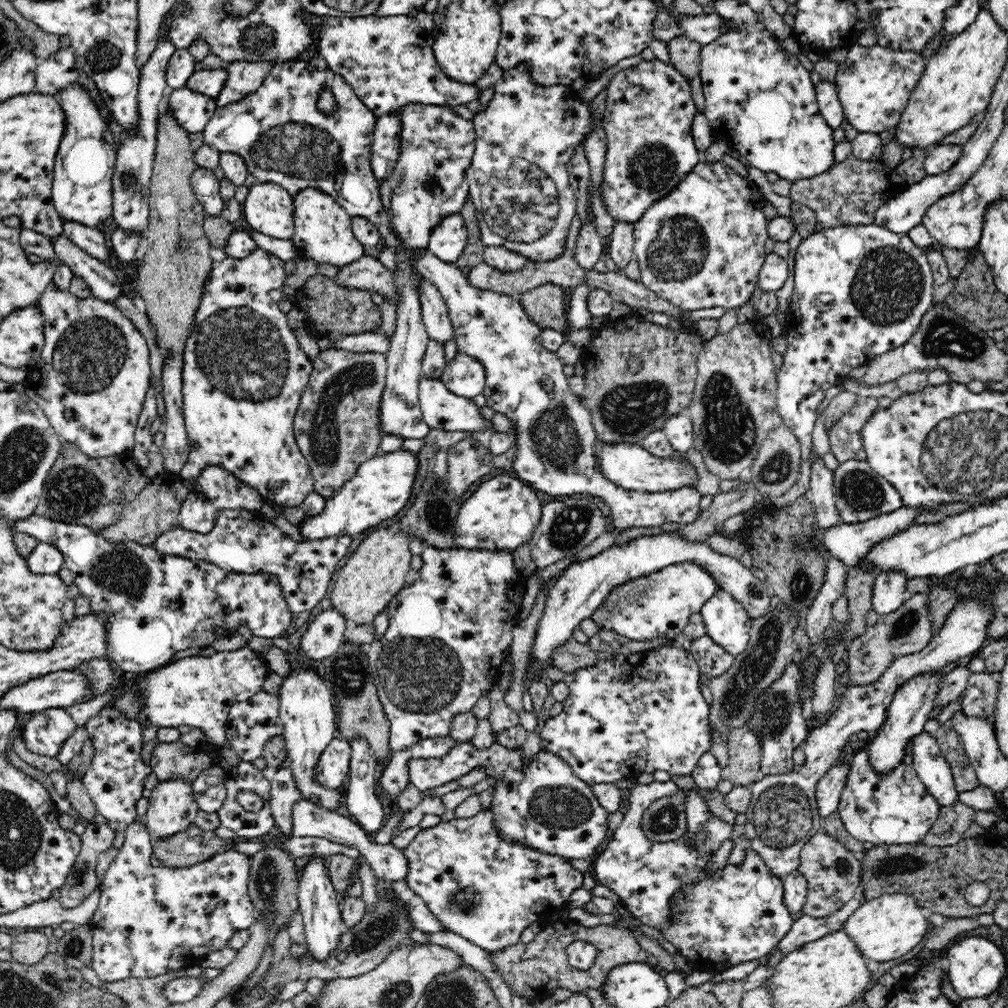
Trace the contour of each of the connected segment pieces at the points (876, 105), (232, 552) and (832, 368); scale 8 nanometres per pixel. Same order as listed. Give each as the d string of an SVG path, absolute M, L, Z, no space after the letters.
M858 42L851 44L835 76L838 101L845 120L858 133L880 134L894 129L900 123L926 63L920 52L895 51L878 43L873 46L859 45Z
M234 509L220 512L212 532L200 534L176 527L156 537L151 547L164 556L202 560L238 574L276 577L289 610L298 615L312 611L326 596L338 562L346 556L350 536L296 541L275 527L260 511Z
M867 224L865 226L844 226L835 227L832 229L824 229L821 232L816 232L807 240L802 240L800 247L797 250L795 259L795 276L794 289L790 299L789 308L786 312L787 320L784 333L787 340L786 351L781 354L782 362L778 367L776 374L777 381L777 414L781 416L783 424L790 427L800 441L800 449L802 450L802 460L808 459L812 447L812 430L814 422L818 418L818 406L825 398L826 391L833 386L840 385L848 378L852 370L856 366L862 366L869 363L876 356L880 356L888 351L893 351L895 348L902 346L919 327L920 321L924 313L933 305L934 292L936 286L932 274L932 267L927 259L927 250L916 247L908 234L896 235L888 230L876 226L876 224Z

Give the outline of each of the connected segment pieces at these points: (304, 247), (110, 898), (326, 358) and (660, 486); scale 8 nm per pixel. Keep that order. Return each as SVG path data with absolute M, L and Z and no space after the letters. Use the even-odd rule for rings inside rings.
M305 188L293 195L293 203L294 237L292 242L301 256L314 258L318 263L331 263L343 267L365 254L365 246L353 234L353 216L350 216L332 196L315 188Z
M136 819L132 824L127 826L125 830L124 844L118 849L118 854L114 861L108 867L104 880L101 887L101 896L97 909L91 918L91 929L93 932L93 954L91 967L96 972L98 978L110 984L110 982L120 982L120 980L126 979L149 979L154 978L176 969L184 967L191 967L198 969L198 961L203 960L205 956L212 951L221 949L225 946L226 941L236 932L237 930L247 929L256 920L256 907L252 899L249 897L248 881L249 881L249 870L250 870L250 858L246 855L242 855L232 850L224 850L216 854L214 857L206 860L205 862L192 865L184 868L176 867L163 867L162 865L154 867L150 864L150 851L151 846L150 833L148 829L144 828L143 819Z
M340 347L321 349L311 360L311 380L300 399L293 431L307 460L314 490L325 499L332 496L358 467L379 453L379 406L387 374L387 353L352 352Z
M596 442L593 452L594 464L601 476L612 484L628 491L660 492L674 490L683 486L692 487L697 482L695 469L689 465L683 455L664 460L652 456L639 443L601 443Z

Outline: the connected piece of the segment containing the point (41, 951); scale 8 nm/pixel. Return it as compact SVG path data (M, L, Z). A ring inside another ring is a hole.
M26 930L13 937L12 960L22 964L37 963L48 953L50 938L42 931Z

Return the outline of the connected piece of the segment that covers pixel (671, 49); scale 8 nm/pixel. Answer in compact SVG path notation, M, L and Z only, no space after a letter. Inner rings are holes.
M682 35L674 37L666 43L669 63L688 81L696 78L699 75L700 49L703 46Z

